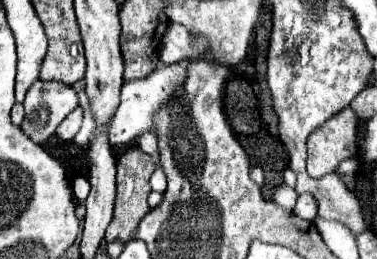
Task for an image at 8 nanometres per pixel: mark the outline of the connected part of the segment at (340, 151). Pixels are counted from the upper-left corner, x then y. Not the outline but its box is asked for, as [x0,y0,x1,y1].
[308,108,358,178]

